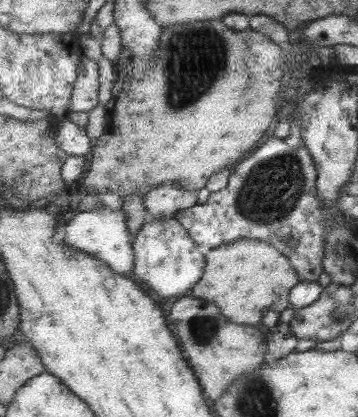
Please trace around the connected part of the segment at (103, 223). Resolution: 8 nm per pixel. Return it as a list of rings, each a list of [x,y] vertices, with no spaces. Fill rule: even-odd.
[[[103,207],[94,211],[79,212],[65,226],[65,229],[64,245],[87,253],[97,260],[105,261],[109,269],[113,269],[115,273],[127,275],[133,271],[136,264],[134,242],[137,234],[133,235],[132,230],[129,229],[128,215],[123,209],[111,211]]]

